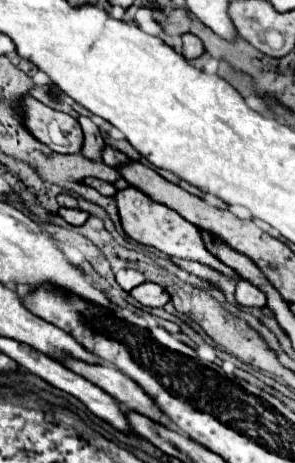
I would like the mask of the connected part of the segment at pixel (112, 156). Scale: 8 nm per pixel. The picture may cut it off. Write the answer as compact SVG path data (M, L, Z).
M106 146L104 154L102 154L102 160L104 160L104 164L108 164L108 166L112 166L112 168L118 168L120 164L128 162L128 156L124 156L122 152L118 152L118 150Z

